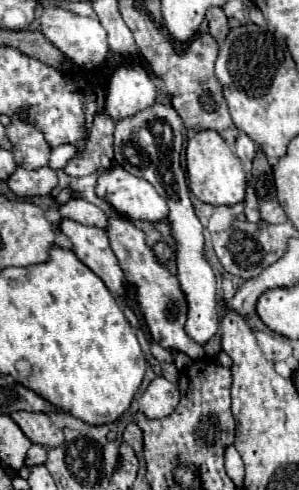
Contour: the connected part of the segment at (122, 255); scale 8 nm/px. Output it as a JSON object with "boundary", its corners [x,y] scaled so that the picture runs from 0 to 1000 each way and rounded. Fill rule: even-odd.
{"boundary":[[[358,441],[358,486],[371,498],[378,518],[398,531],[398,543],[418,559],[418,576],[452,584],[452,616],[472,629],[485,665],[498,673],[498,686],[512,698],[545,698],[545,710],[559,714],[592,714],[592,718],[619,718],[625,727],[639,727],[645,735],[686,727],[686,714],[672,702],[645,698],[645,690],[632,690],[619,682],[619,649],[625,649],[625,616],[619,616],[619,600],[592,576],[592,563],[572,559],[559,551],[552,539],[538,539],[512,514],[512,506],[492,498],[492,478],[445,461],[431,449],[418,445],[391,445],[391,441]]]}

